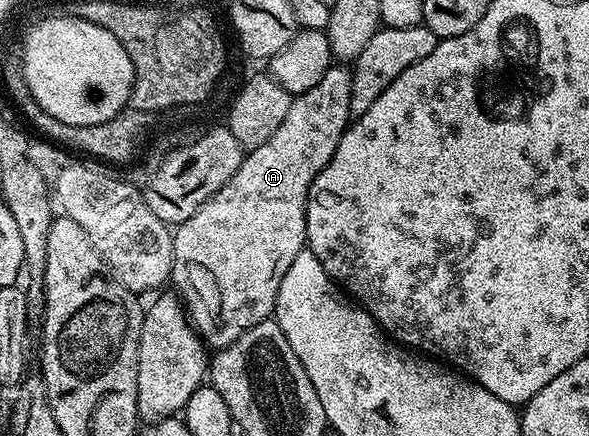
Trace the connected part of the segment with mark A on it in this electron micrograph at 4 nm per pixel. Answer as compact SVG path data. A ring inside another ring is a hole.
M334 63L326 71L326 75L322 75L322 80L315 87L310 87L310 91L295 94L290 111L286 111L286 119L282 119L282 124L278 126L278 131L274 131L274 135L270 135L270 139L266 139L266 143L247 150L243 163L238 167L238 171L234 171L232 178L214 196L206 199L206 203L202 203L202 207L198 207L198 211L194 211L194 215L190 215L190 219L186 219L181 225L175 226L172 234L172 276L170 278L170 285L178 294L181 302L186 306L188 320L191 321L192 328L197 333L203 335L202 340L209 350L225 349L230 343L234 343L234 339L238 339L238 335L242 335L247 329L254 327L258 323L269 320L275 314L278 287L282 287L282 275L286 275L286 271L290 271L290 263L294 263L296 256L306 248L308 192L318 175L318 171L322 171L322 167L326 167L330 163L330 159L334 155L342 135L348 130L350 124L350 118L352 117L352 112L350 111L351 82L351 68L344 63ZM208 313L212 316L213 333L207 334Z

